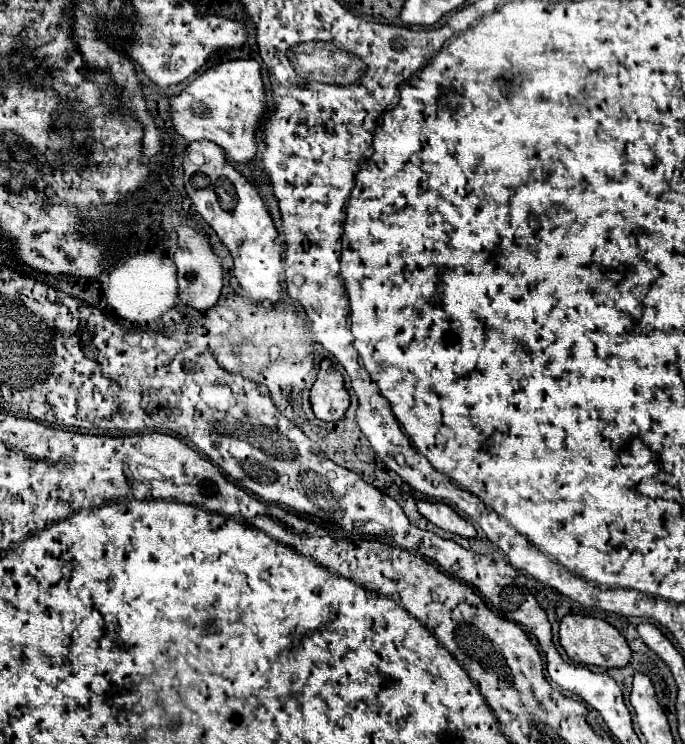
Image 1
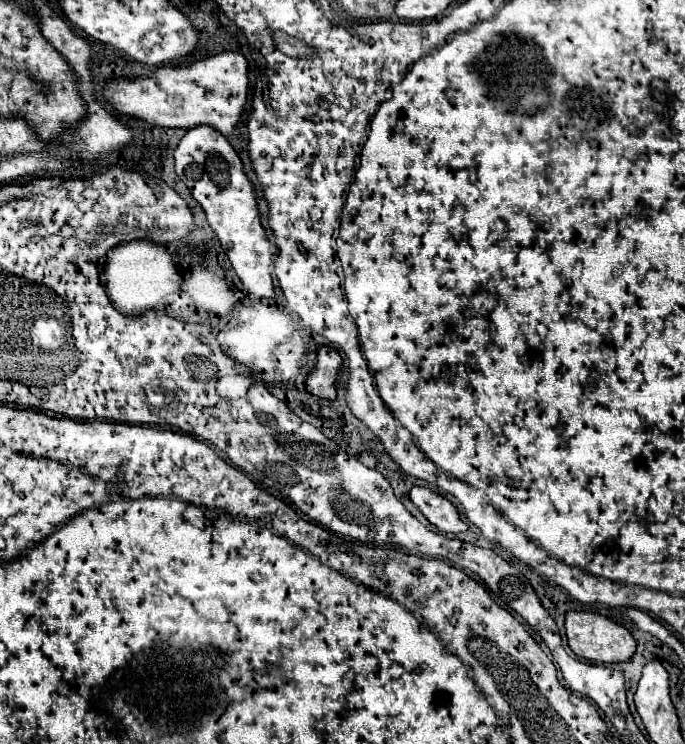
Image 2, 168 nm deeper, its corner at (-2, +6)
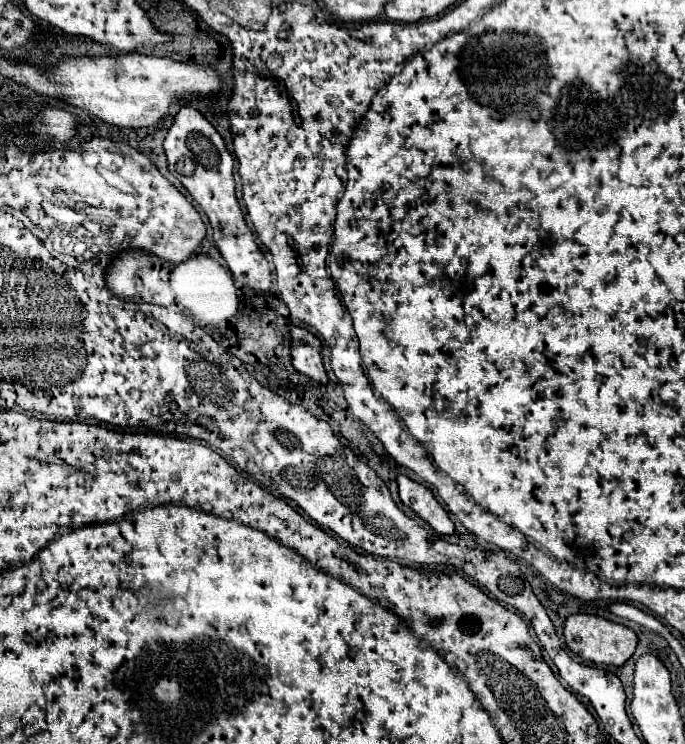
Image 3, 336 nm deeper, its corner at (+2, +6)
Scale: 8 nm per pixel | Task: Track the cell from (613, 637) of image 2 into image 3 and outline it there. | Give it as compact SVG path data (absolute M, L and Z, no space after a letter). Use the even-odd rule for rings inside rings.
M590 614L568 616L564 626L564 638L566 638L566 646L580 658L594 664L608 664L608 666L622 666L624 662L628 662L638 644L634 630L630 630L628 626L614 624L610 620L604 620L600 616L590 616Z

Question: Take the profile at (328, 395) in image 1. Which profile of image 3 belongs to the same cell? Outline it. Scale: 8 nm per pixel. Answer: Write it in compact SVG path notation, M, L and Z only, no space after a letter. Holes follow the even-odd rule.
M290 326L290 356L292 356L292 366L310 376L312 380L320 382L320 384L326 384L328 382L328 376L326 376L326 370L324 370L324 364L322 364L322 356L320 356L320 340L304 330L304 328L298 328L298 326Z

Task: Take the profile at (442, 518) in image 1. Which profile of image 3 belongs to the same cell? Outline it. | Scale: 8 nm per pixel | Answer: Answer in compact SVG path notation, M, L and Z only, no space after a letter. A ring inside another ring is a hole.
M400 474L396 478L398 482L398 492L400 492L400 500L410 506L424 522L428 522L438 534L450 536L454 534L454 522L450 520L450 516L446 514L446 510L436 502L434 494L424 486L418 484L414 480L410 480L408 476Z

